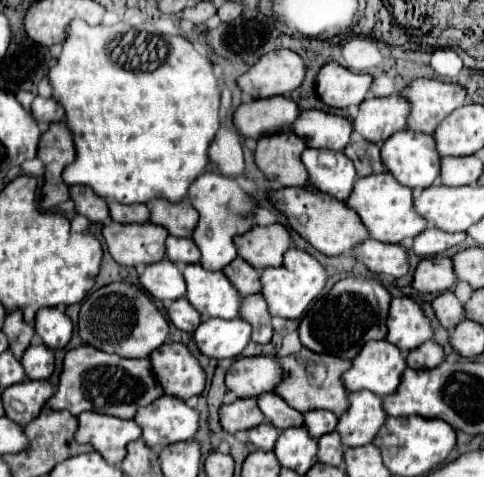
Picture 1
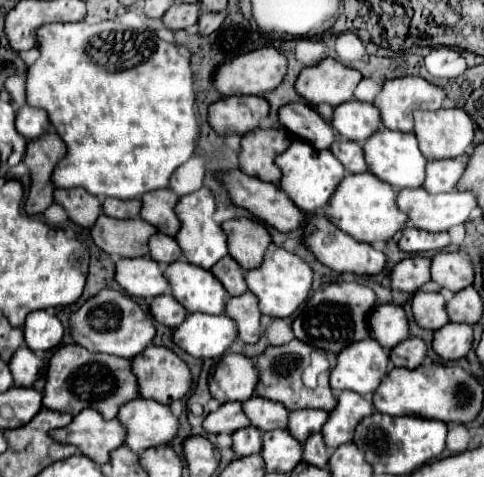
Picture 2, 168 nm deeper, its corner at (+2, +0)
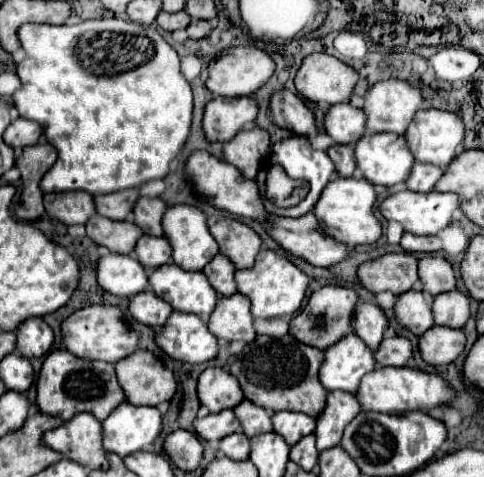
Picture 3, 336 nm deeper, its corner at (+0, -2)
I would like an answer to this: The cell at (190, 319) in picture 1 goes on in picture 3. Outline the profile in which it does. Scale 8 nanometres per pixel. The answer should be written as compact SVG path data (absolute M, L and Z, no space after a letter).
M145 289L143 293L129 297L129 313L135 321L139 321L143 325L161 327L173 313L173 309L171 309L171 305L161 301L151 289Z

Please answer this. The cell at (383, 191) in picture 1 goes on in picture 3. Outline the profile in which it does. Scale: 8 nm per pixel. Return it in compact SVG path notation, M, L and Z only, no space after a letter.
M335 177L327 183L327 189L323 189L323 197L319 197L319 205L315 205L313 213L317 221L321 221L323 231L333 237L339 243L345 245L367 245L375 243L381 237L381 223L373 213L373 205L377 201L377 193L373 185L365 179L353 179L353 177Z

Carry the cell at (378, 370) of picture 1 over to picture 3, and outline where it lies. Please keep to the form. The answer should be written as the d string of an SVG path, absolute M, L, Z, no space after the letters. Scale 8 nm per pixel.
M353 333L343 337L325 349L325 361L319 369L319 381L327 391L347 391L355 393L359 389L359 381L365 373L375 369L373 351Z

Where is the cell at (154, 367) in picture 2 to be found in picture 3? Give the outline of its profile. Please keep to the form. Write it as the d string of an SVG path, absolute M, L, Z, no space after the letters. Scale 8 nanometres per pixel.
M137 349L131 357L123 357L123 361L117 361L115 371L119 377L119 385L123 385L125 399L135 405L159 405L163 401L169 401L177 391L173 371L167 369L151 351Z

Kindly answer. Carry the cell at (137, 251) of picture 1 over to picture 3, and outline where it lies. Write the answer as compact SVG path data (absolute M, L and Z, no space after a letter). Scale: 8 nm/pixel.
M93 215L87 223L87 237L97 245L105 245L113 253L129 255L135 247L135 241L143 235L143 231L131 221L113 221L101 215Z

